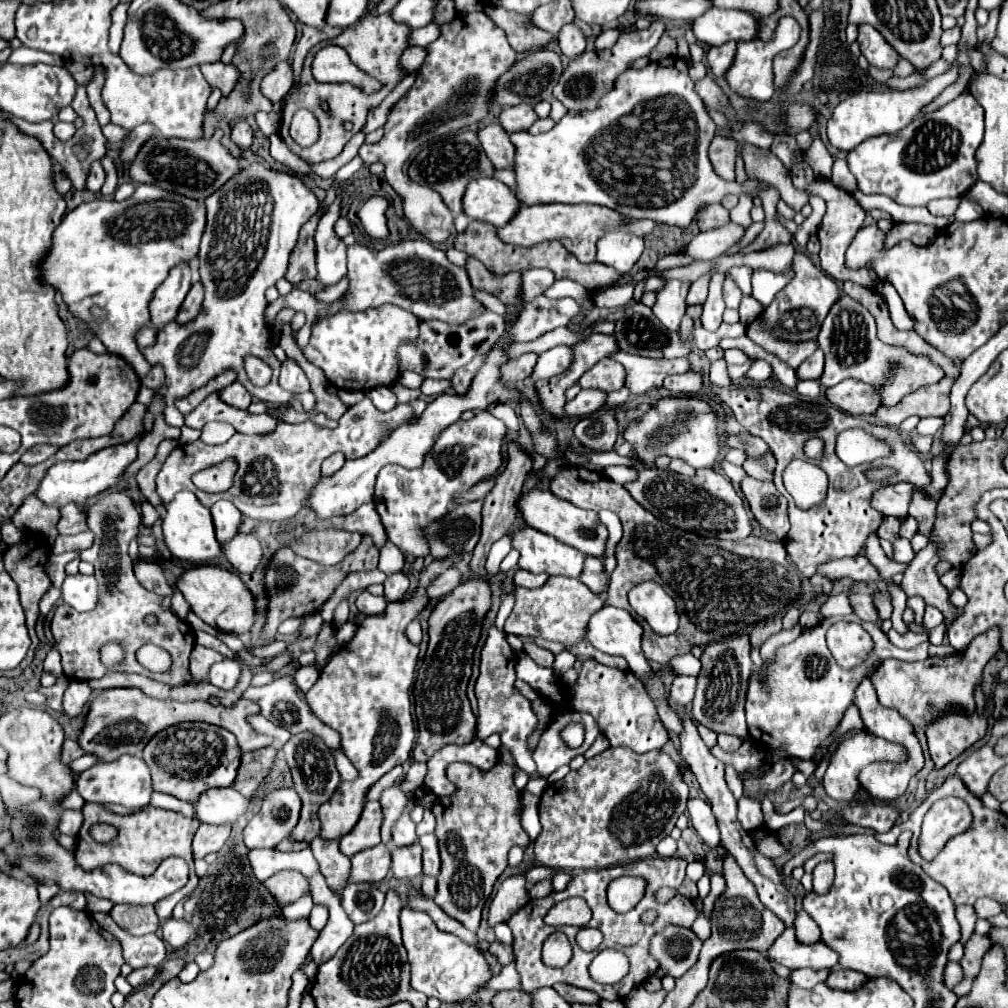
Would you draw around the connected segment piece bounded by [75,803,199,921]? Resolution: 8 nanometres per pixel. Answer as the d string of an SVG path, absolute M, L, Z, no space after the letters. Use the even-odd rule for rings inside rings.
M85 803L83 815L85 815L85 821L83 821L83 827L79 831L79 839L77 839L77 847L75 847L75 859L81 867L97 869L97 867L103 867L105 863L117 863L123 869L127 869L129 873L149 877L149 875L153 875L157 865L171 855L183 857L189 863L189 869L191 869L189 871L189 883L183 889L175 891L173 895L161 899L161 903L159 901L155 903L155 913L159 915L161 921L169 919L171 913L173 913L173 907L199 885L199 877L195 873L195 863L193 863L193 853L191 853L191 839L193 839L197 827L199 827L197 819L185 817L183 813L177 813L177 811L155 809L151 805L147 805L145 809L141 809L137 813L131 813L131 815L117 815L117 813L105 809L103 805L97 805L97 803ZM95 823L113 825L119 831L117 839L111 839L109 843L97 843L89 833L89 829Z

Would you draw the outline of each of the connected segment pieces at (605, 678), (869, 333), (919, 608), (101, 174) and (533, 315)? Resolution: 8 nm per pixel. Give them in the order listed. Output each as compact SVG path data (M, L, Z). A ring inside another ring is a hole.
M585 659L577 683L569 689L569 699L573 709L587 711L595 717L611 747L625 745L635 753L647 753L651 749L661 749L669 739L645 685L631 671L611 669L595 659Z
M841 295L833 303L817 335L817 343L825 353L825 371L819 379L823 387L833 387L843 379L853 377L875 385L883 399L883 405L895 405L907 393L917 391L923 385L937 383L945 375L943 369L935 365L927 355L915 355L905 347L885 345L879 341L875 333L875 317L849 295Z
M909 597L907 599L907 607L911 607L915 611L915 623L923 625L923 611L925 611L925 601L921 597Z
M95 161L91 165L91 171L89 171L89 177L87 177L87 189L97 193L105 183L105 169L101 167L101 161Z
M541 295L541 299L529 303L529 307L525 307L519 315L517 327L513 327L513 339L517 339L519 343L533 341L547 331L569 325L571 317L577 311L581 311L581 307L573 299L555 301Z

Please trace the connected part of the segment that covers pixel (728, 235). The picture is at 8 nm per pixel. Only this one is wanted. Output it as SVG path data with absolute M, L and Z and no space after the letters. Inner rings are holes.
M727 223L723 227L711 229L711 231L703 231L697 233L689 243L687 243L687 253L695 259L701 261L711 261L719 255L723 255L733 243L739 241L739 237L743 235L743 227L735 225L735 223Z

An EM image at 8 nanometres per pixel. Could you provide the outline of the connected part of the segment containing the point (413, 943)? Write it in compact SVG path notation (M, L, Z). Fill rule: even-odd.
M403 907L401 931L411 965L411 987L415 991L425 993L427 997L437 997L441 1003L461 1003L469 999L471 993L485 989L485 985L491 981L493 971L483 953L477 947L463 943L455 935L439 931L425 911L411 911L409 907Z

